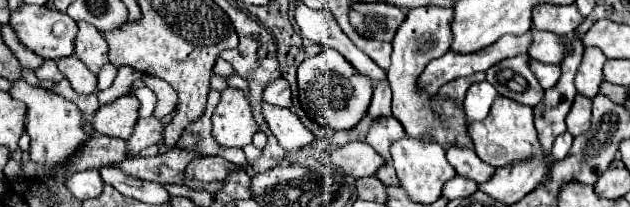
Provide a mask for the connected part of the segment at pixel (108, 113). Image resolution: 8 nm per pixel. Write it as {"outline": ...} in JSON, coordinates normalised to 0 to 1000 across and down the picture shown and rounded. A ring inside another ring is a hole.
{"outline":[[[198,459],[176,507],[159,517],[144,604],[149,633],[160,652],[205,671],[217,575],[221,575],[221,478],[211,459]]]}

